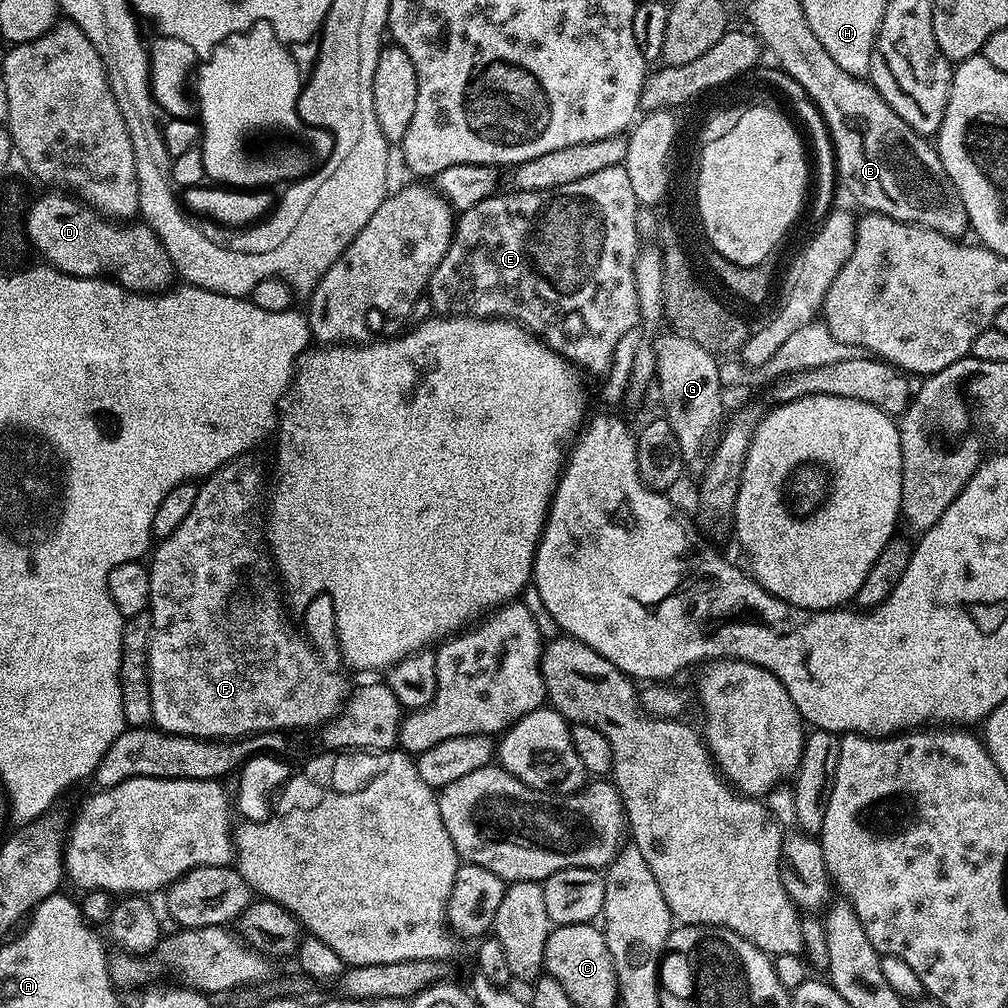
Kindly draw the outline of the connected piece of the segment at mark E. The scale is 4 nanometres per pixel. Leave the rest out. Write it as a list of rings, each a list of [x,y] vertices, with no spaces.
[[[621,165],[610,166],[598,173],[587,174],[576,182],[554,186],[552,189],[540,189],[533,192],[517,191],[514,196],[487,196],[482,202],[470,206],[470,210],[459,213],[456,229],[452,235],[450,246],[446,250],[446,258],[438,262],[438,270],[430,278],[426,296],[432,300],[433,309],[441,316],[477,316],[479,320],[515,320],[527,328],[529,332],[543,339],[549,348],[564,357],[577,369],[585,368],[588,372],[607,373],[612,365],[615,347],[618,340],[632,328],[641,323],[639,312],[638,286],[635,285],[635,262],[641,252],[640,237],[635,226],[638,221],[635,212],[638,207],[634,200],[634,189],[630,186],[630,174]]]

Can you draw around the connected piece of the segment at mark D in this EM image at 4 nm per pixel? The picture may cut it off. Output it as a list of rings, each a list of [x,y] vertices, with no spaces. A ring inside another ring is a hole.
[[[59,190],[47,193],[49,196],[40,196],[36,201],[31,201],[26,212],[28,225],[28,243],[45,256],[47,263],[60,272],[71,276],[94,276],[97,278],[108,277],[123,288],[141,294],[159,294],[168,291],[174,284],[174,269],[170,262],[170,254],[166,254],[166,246],[150,230],[150,226],[143,222],[117,222],[107,216],[95,212],[93,208],[85,205],[84,201],[77,200],[71,194]]]

